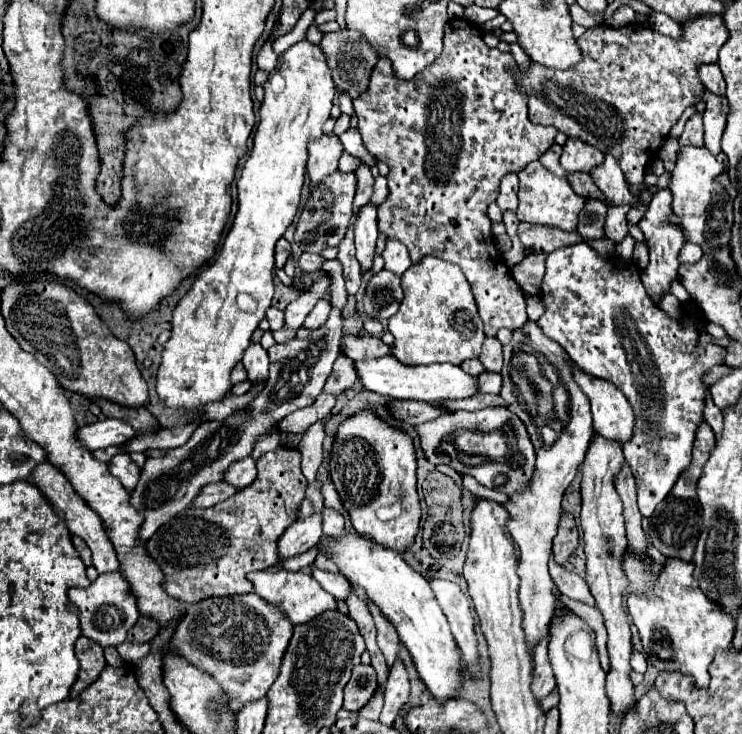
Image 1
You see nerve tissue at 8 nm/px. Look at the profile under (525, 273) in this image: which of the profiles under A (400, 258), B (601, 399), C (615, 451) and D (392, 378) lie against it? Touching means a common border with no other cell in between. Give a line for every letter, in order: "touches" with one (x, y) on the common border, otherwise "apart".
A: apart
B: apart
C: apart
D: apart

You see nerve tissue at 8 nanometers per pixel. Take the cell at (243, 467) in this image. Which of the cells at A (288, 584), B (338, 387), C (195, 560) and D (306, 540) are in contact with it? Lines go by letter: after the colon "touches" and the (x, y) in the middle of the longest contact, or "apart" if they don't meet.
A: apart
B: apart
C: touches (254, 478)
D: apart

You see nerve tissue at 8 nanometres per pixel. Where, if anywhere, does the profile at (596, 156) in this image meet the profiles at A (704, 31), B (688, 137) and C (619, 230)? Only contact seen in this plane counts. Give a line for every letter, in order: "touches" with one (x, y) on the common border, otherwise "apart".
A: touches (587, 142)
B: apart
C: apart

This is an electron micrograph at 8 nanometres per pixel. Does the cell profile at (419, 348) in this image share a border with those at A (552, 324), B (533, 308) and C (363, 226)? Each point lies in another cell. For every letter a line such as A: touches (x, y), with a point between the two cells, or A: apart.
A: apart
B: apart
C: apart

